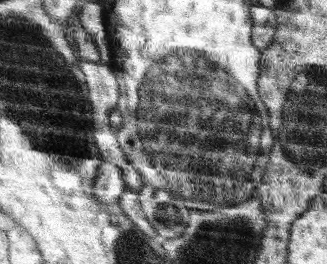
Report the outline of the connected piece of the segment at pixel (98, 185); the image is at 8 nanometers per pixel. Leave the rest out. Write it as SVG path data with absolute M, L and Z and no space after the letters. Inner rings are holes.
M108 161L103 162L98 171L98 178L94 179L93 184L93 193L98 193L98 202L116 204L126 188L120 168Z

